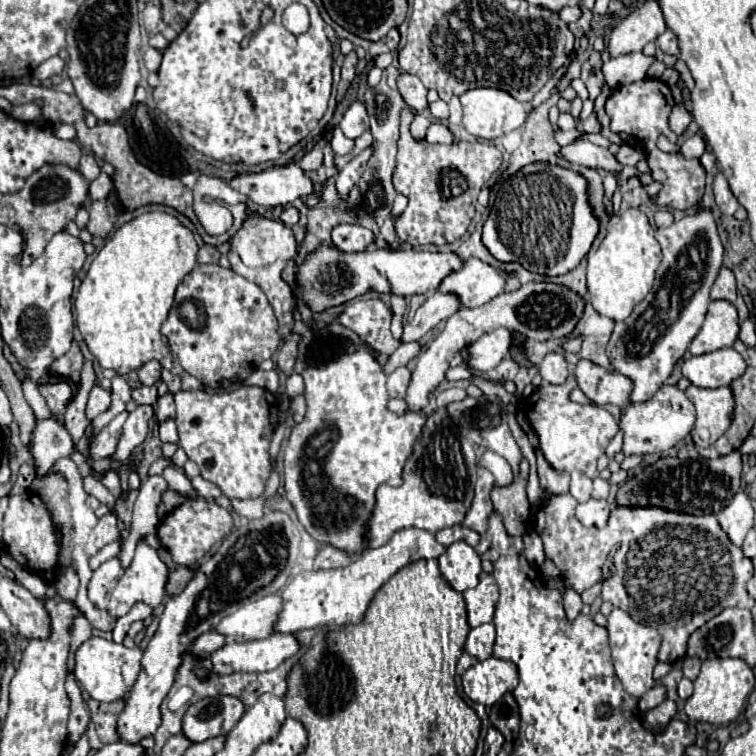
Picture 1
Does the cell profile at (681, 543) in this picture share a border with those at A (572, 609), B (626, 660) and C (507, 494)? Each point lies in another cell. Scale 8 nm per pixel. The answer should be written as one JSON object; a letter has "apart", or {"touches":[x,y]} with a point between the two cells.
{"A":{"touches":[573,590]},"B":{"touches":[643,625]},"C":{"touches":[528,521]}}

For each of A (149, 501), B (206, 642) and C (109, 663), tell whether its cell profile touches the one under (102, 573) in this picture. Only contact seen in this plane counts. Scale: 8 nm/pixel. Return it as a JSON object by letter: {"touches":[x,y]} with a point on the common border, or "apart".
{"A":{"touches":[121,562]},"B":"apart","C":"apart"}

